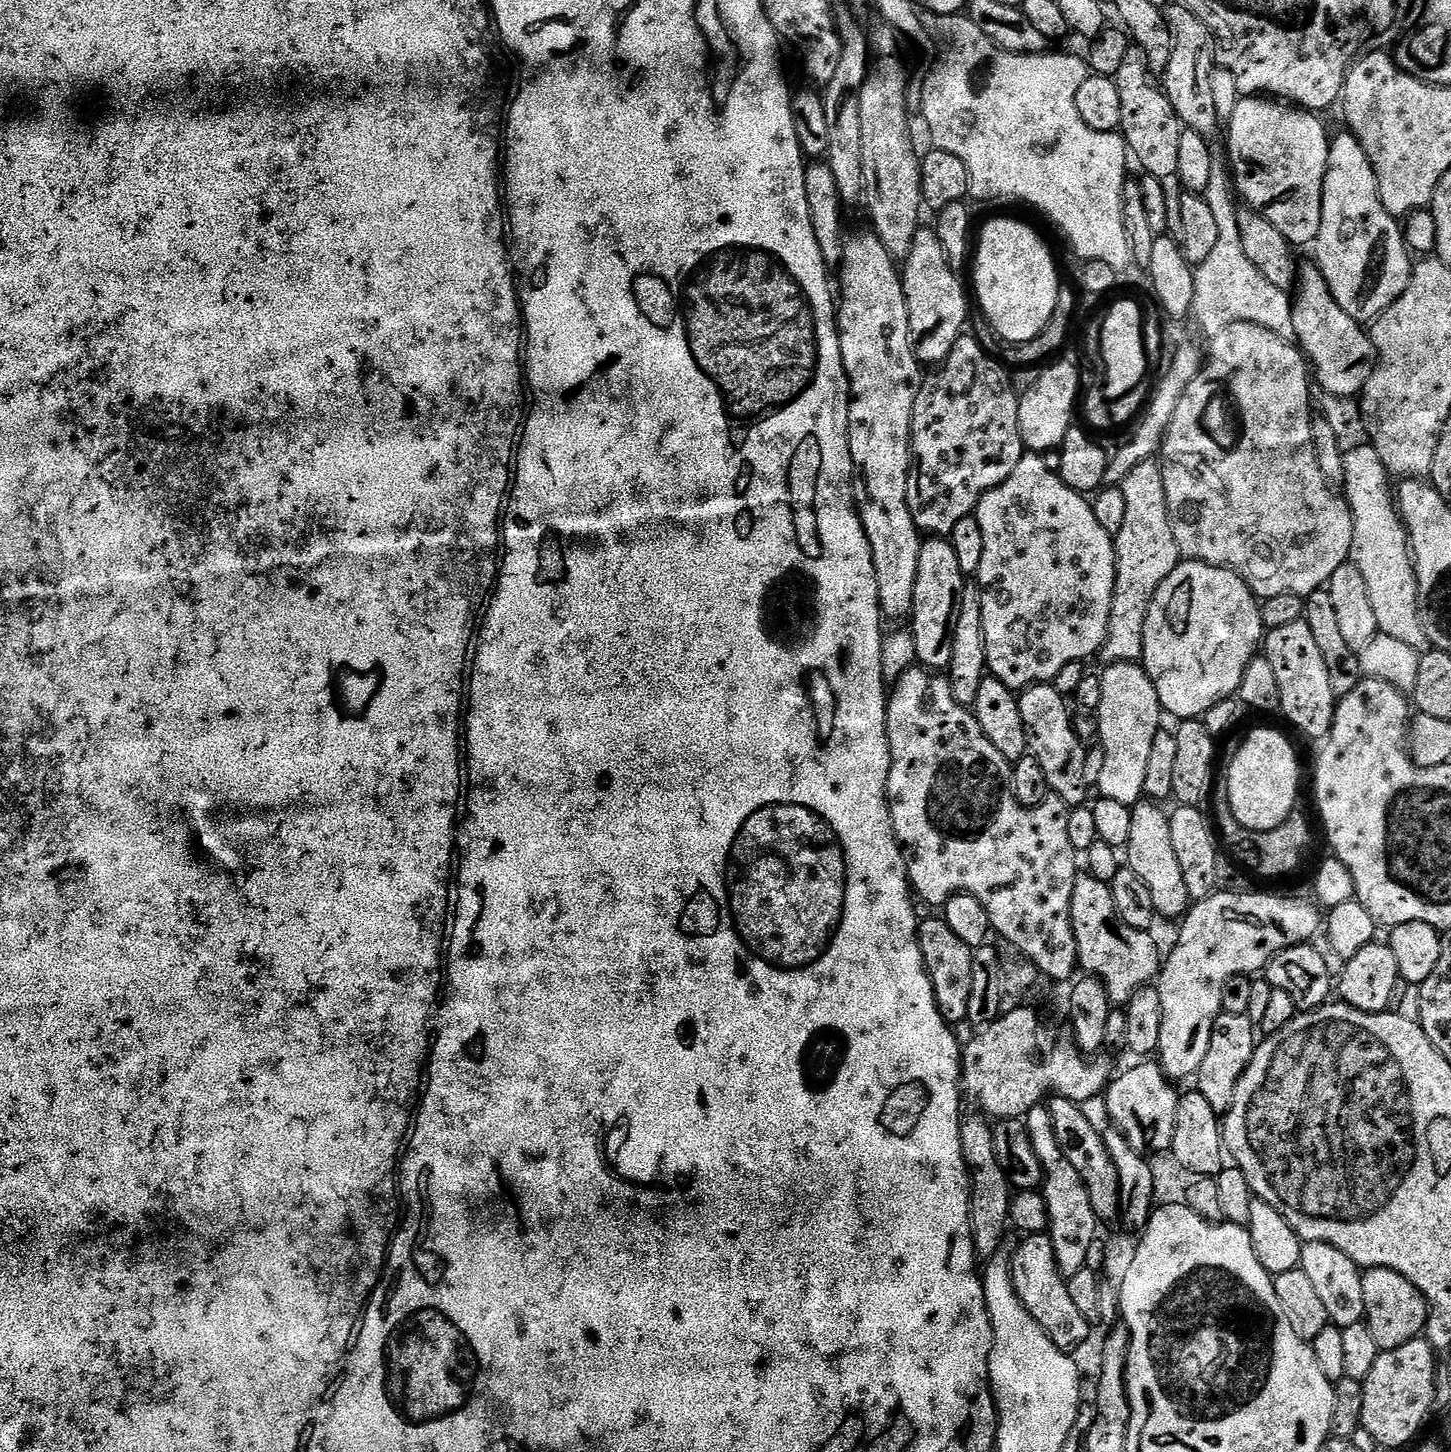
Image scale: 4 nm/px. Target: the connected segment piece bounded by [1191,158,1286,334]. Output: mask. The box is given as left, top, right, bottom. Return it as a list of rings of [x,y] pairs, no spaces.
[[[1220,158],[1213,159],[1210,170],[1210,186],[1203,192],[1205,200],[1210,202],[1210,210],[1218,221],[1218,242],[1210,253],[1206,262],[1195,265],[1194,271],[1194,302],[1191,315],[1208,331],[1214,334],[1220,328],[1230,326],[1234,322],[1254,322],[1258,326],[1266,326],[1270,330],[1280,332],[1286,324],[1286,308],[1280,304],[1272,304],[1274,289],[1262,274],[1246,258],[1242,250],[1242,238],[1238,234],[1236,221],[1237,209],[1232,208],[1234,200],[1234,184],[1230,179],[1229,169],[1225,161]]]

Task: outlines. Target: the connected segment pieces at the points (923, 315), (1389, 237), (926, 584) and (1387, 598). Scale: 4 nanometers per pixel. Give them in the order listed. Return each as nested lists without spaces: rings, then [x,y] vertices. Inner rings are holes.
[[[922,226],[914,234],[914,246],[910,246],[910,254],[902,262],[902,279],[916,358],[924,366],[943,365],[950,350],[954,350],[954,342],[965,331],[970,296],[964,293],[961,277],[946,262],[942,242],[938,242],[931,227]]]
[[[1341,130],[1337,136],[1335,133],[1331,137],[1328,146],[1328,165],[1326,166],[1324,189],[1322,190],[1322,226],[1318,230],[1314,241],[1315,248],[1316,256],[1314,256],[1314,263],[1320,267],[1320,273],[1326,278],[1326,286],[1330,286],[1330,294],[1334,294],[1334,302],[1338,302],[1338,306],[1342,306],[1342,310],[1346,310],[1346,314],[1350,314],[1350,318],[1355,320],[1375,322],[1403,294],[1406,286],[1412,281],[1414,260],[1409,253],[1407,244],[1404,243],[1404,233],[1401,225],[1398,223],[1397,217],[1391,216],[1386,210],[1386,206],[1382,206],[1382,198],[1378,194],[1378,182],[1374,178],[1374,166],[1370,166],[1370,158],[1366,158],[1366,150],[1362,150],[1358,138],[1354,138],[1354,134],[1347,130]]]
[[[928,538],[921,543],[918,554],[918,578],[914,578],[914,598],[910,631],[914,638],[917,661],[928,670],[947,669],[954,654],[954,630],[966,578],[958,566],[954,546],[944,538]],[[912,624],[912,625],[911,625]]]
[[[1370,442],[1356,444],[1344,454],[1344,483],[1343,495],[1346,497],[1352,517],[1354,518],[1354,536],[1350,542],[1349,561],[1366,581],[1366,591],[1370,593],[1370,607],[1374,610],[1374,618],[1378,618],[1378,626],[1383,635],[1398,638],[1406,642],[1406,646],[1414,646],[1421,654],[1429,651],[1430,645],[1426,634],[1420,630],[1420,620],[1416,617],[1418,610],[1418,582],[1416,569],[1412,566],[1412,553],[1408,547],[1408,529],[1400,518],[1394,492],[1388,489],[1390,473],[1388,467],[1378,458],[1378,450]]]

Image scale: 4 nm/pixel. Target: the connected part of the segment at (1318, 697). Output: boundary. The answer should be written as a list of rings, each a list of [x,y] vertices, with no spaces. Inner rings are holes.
[[[1306,621],[1290,622],[1290,626],[1278,626],[1271,629],[1264,637],[1263,655],[1267,656],[1274,674],[1278,677],[1278,694],[1280,695],[1280,712],[1298,731],[1310,739],[1320,742],[1328,735],[1334,722],[1338,698],[1330,687],[1330,673],[1326,670],[1326,662],[1314,642],[1314,634],[1310,634],[1310,626]]]

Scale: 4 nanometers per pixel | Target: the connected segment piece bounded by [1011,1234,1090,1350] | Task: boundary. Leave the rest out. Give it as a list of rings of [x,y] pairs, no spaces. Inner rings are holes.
[[[1047,1234],[1042,1236],[1024,1236],[1021,1244],[1012,1252],[1012,1281],[1018,1298],[1022,1298],[1022,1306],[1034,1314],[1034,1322],[1046,1330],[1046,1334],[1054,1342],[1054,1346],[1065,1350],[1073,1350],[1088,1340],[1090,1323],[1078,1310],[1070,1296],[1068,1280],[1060,1272],[1056,1261],[1052,1240]]]

